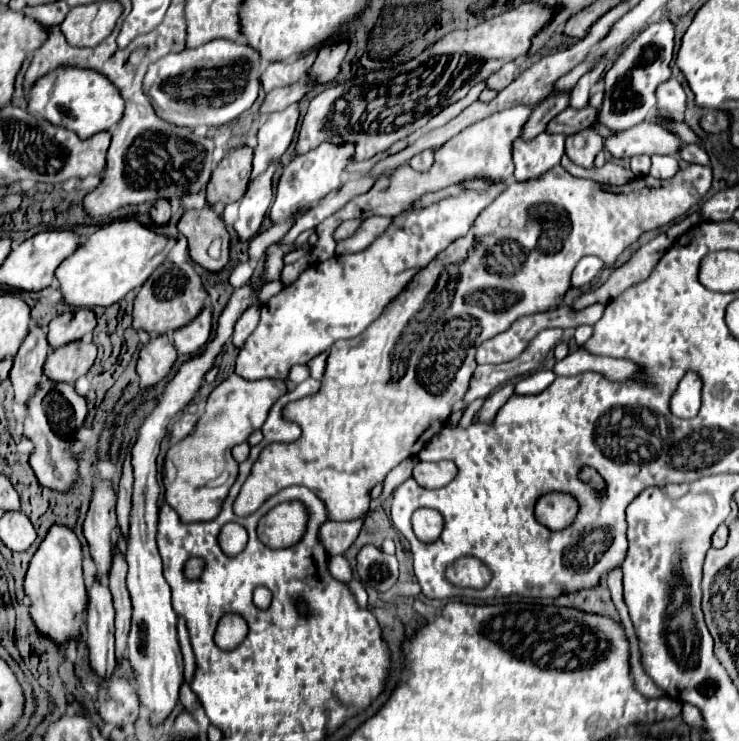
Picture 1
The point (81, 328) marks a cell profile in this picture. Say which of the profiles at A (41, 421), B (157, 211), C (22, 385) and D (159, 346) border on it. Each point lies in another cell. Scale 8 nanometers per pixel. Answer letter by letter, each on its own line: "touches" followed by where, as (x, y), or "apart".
A: apart
B: apart
C: touches (47, 340)
D: apart

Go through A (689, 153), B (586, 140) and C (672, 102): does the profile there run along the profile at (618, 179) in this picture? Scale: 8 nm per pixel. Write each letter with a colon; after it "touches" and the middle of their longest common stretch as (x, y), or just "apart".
A: apart
B: touches (576, 164)
C: apart

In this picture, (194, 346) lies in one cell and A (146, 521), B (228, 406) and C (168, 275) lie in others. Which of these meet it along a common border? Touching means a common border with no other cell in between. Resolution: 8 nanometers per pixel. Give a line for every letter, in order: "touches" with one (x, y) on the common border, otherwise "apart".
A: touches (201, 351)
B: apart
C: touches (191, 319)

